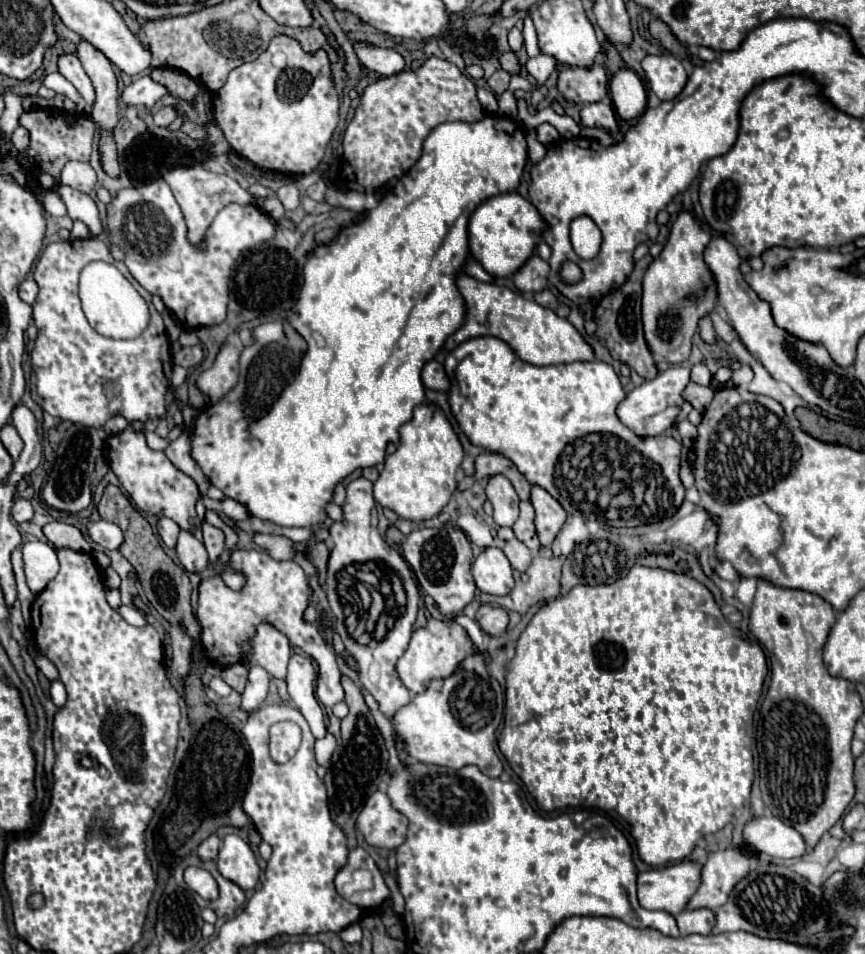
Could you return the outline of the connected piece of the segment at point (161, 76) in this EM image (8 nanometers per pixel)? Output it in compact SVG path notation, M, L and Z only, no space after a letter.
M156 68L156 70L152 70L152 80L156 80L158 84L164 84L168 88L168 94L172 94L178 100L194 102L196 94L200 92L196 80L192 80L190 76L186 76L180 70Z

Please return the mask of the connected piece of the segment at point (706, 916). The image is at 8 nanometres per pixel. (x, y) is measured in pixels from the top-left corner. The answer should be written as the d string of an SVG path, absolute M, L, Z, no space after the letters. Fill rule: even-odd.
M700 908L700 910L682 910L676 916L676 922L678 922L678 928L680 928L682 936L710 934L716 918L714 918L714 912L710 912L706 908Z

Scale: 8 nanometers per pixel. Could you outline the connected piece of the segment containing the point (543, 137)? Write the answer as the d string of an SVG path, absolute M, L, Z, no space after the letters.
M542 124L542 126L538 126L538 128L536 128L536 132L538 132L538 140L540 140L544 146L554 144L554 142L558 142L558 140L560 140L558 130L556 130L554 126L550 126L550 124Z

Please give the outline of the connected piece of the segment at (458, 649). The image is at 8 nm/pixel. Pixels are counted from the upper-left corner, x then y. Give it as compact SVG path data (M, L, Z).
M430 618L426 622L424 628L418 628L412 632L412 640L410 640L410 646L406 650L406 656L402 656L396 664L396 672L398 672L398 678L404 682L404 686L418 694L418 692L424 692L430 684L432 678L446 678L450 676L456 666L474 652L472 648L472 642L466 634L466 630L454 622L454 620L436 620L436 618Z

